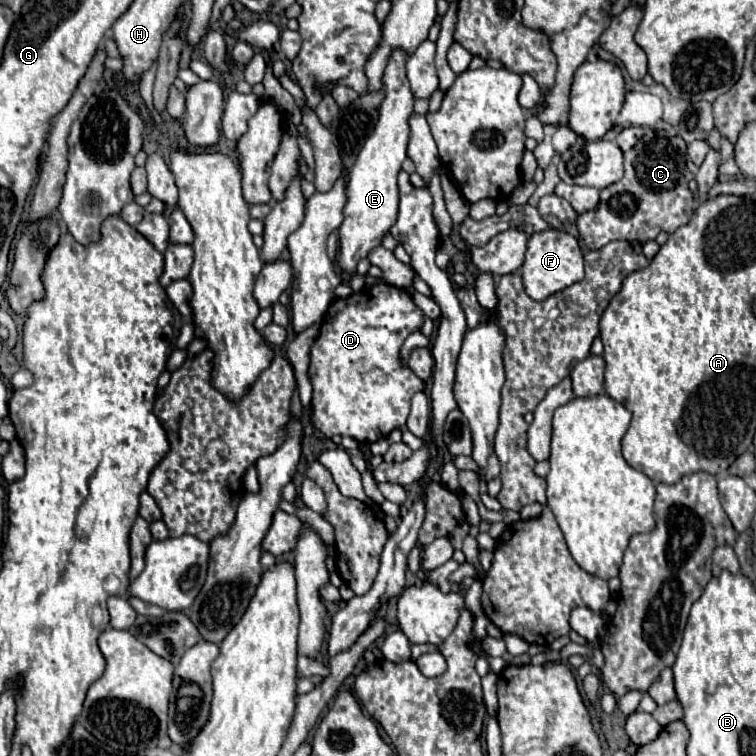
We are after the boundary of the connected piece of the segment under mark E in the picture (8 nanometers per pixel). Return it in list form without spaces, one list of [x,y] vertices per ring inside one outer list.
[[[395,48],[389,56],[385,74],[383,74],[383,90],[385,98],[379,104],[379,116],[375,122],[373,132],[369,134],[367,142],[363,144],[357,162],[351,168],[351,180],[347,186],[347,204],[343,208],[343,224],[339,226],[339,264],[343,272],[353,274],[357,260],[365,258],[367,252],[381,244],[383,234],[393,226],[397,220],[397,204],[399,204],[399,190],[397,190],[397,174],[401,172],[401,164],[407,158],[407,144],[409,144],[409,118],[413,116],[415,98],[409,88],[409,80],[405,74],[409,54],[403,48]]]

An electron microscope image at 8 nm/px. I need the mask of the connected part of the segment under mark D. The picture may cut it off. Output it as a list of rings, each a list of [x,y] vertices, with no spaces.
[[[391,284],[365,286],[361,292],[353,292],[349,298],[335,298],[323,318],[321,332],[311,346],[309,380],[313,386],[311,398],[311,422],[313,426],[331,438],[333,434],[351,436],[361,444],[371,444],[385,438],[391,430],[405,426],[409,416],[411,396],[425,388],[425,384],[411,372],[397,366],[397,350],[411,332],[423,326],[425,316],[413,298]]]

